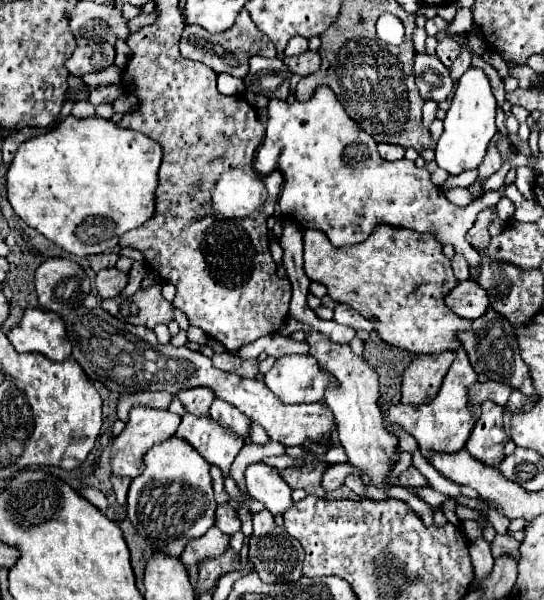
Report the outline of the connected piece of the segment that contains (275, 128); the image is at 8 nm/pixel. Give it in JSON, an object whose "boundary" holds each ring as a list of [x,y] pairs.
{"boundary":[[[318,85],[308,101],[294,101],[294,103],[276,101],[276,107],[268,105],[266,137],[254,159],[254,169],[260,175],[270,175],[272,171],[280,171],[284,175],[284,187],[278,201],[282,215],[300,223],[306,229],[324,231],[330,243],[334,243],[334,247],[360,243],[370,235],[370,231],[378,223],[390,223],[394,227],[406,227],[418,233],[430,233],[442,245],[452,245],[458,255],[466,257],[472,273],[480,265],[480,253],[474,251],[472,245],[468,245],[464,235],[474,225],[480,209],[488,205],[496,205],[500,201],[498,191],[486,191],[484,199],[472,201],[466,207],[458,207],[444,197],[438,185],[432,183],[432,175],[426,167],[416,167],[408,159],[394,162],[382,159],[378,155],[376,141],[372,139],[372,135],[362,131],[358,123],[354,123],[346,115],[342,103],[336,99],[334,91],[328,85],[326,87]]]}

